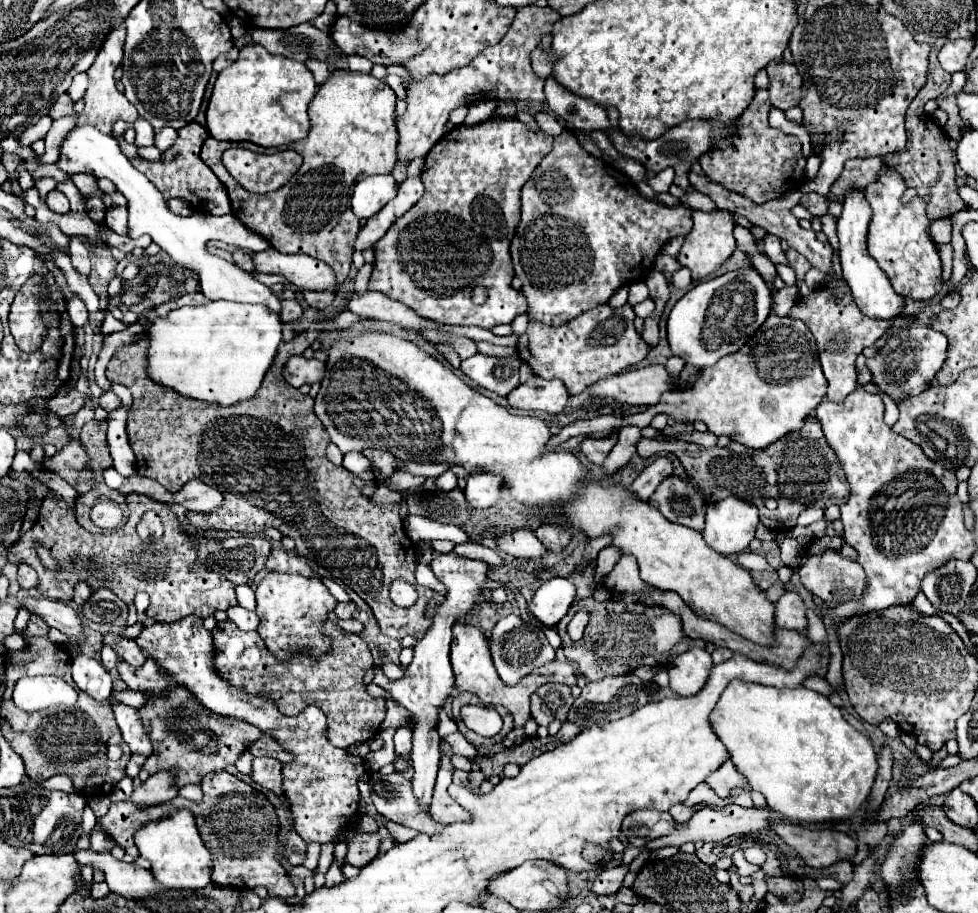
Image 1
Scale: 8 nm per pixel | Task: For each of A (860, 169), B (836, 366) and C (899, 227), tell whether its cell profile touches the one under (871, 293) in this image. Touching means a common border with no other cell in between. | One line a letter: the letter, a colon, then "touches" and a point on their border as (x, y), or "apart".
A: touches (851, 191)
B: touches (862, 311)
C: touches (872, 256)

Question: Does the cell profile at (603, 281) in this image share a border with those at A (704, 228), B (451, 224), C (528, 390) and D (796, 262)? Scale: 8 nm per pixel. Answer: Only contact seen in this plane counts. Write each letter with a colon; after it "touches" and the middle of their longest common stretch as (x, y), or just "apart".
A: touches (691, 223)
B: touches (520, 210)
C: apart
D: apart

